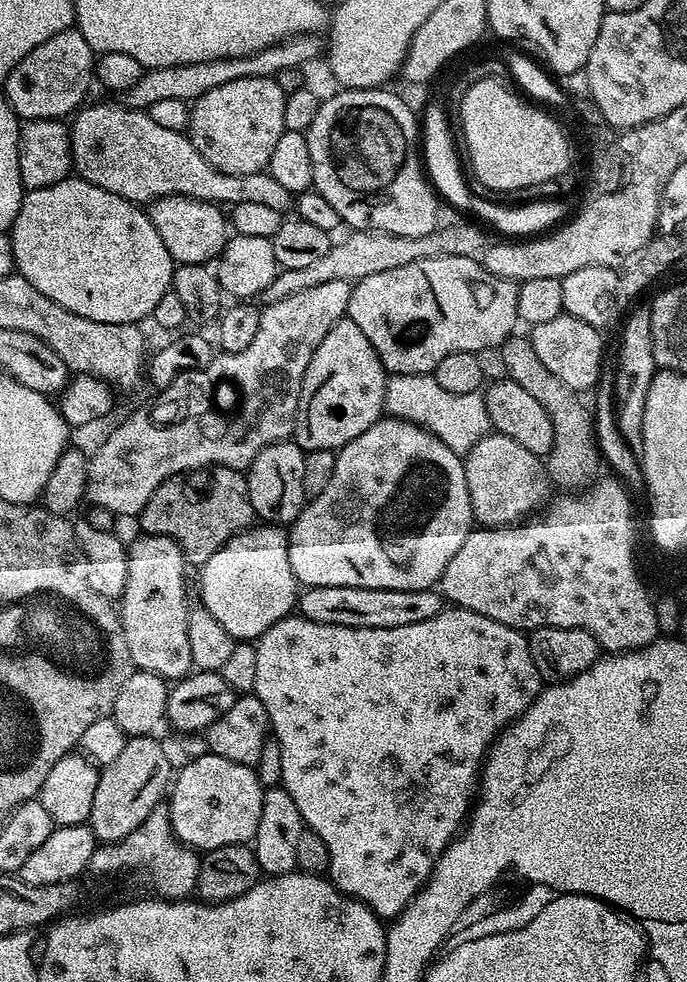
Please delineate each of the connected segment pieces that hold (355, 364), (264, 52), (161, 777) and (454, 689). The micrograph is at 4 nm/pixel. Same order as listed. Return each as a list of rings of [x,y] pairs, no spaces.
[[[347,318],[338,321],[322,338],[302,377],[294,439],[305,452],[345,448],[358,434],[370,430],[384,412],[388,376],[366,334]]]
[[[315,35],[292,36],[289,40],[283,40],[281,44],[271,44],[269,48],[258,50],[249,56],[235,56],[234,58],[222,58],[210,62],[194,62],[186,66],[162,66],[161,68],[150,68],[144,71],[138,83],[130,86],[128,92],[123,93],[122,100],[129,108],[146,110],[154,106],[154,102],[169,98],[178,98],[195,102],[202,98],[214,86],[223,86],[226,82],[234,82],[238,78],[262,78],[271,76],[275,78],[279,72],[287,68],[300,68],[308,64],[316,55],[321,55],[322,44],[316,41]]]
[[[155,735],[125,739],[118,758],[100,768],[98,790],[94,790],[94,806],[90,806],[87,822],[97,841],[116,844],[126,838],[126,834],[138,830],[138,826],[150,818],[150,810],[161,807],[174,776],[174,767],[168,761],[167,750],[156,739]]]
[[[446,606],[426,622],[414,626],[393,628],[351,628],[310,622],[299,614],[283,616],[266,634],[255,641],[258,663],[254,678],[254,695],[266,706],[266,714],[274,739],[281,748],[280,783],[294,798],[298,814],[302,814],[307,831],[318,834],[330,852],[327,875],[339,892],[361,900],[372,913],[381,918],[395,918],[419,894],[425,882],[432,877],[436,859],[456,839],[474,803],[482,761],[492,747],[492,741],[517,720],[541,690],[542,677],[534,666],[528,649],[528,636],[521,629],[502,626],[486,614],[474,610]]]

